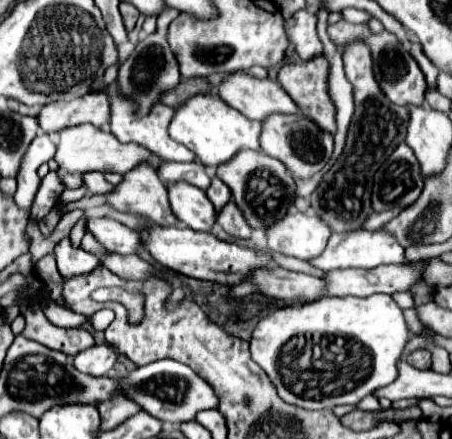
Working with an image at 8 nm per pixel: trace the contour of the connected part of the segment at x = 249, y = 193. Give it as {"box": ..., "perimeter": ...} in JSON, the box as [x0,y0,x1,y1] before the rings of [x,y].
{"box":[217,151,297,229],"perimeter":[[[241,151],[229,165],[219,165],[217,167],[217,177],[227,183],[227,187],[233,193],[235,205],[243,211],[243,217],[253,229],[267,229],[275,221],[283,219],[289,211],[289,205],[295,201],[295,191],[297,183],[293,175],[287,171],[287,167],[265,155],[265,153],[253,153],[253,151]]]}

